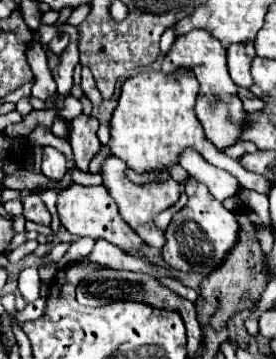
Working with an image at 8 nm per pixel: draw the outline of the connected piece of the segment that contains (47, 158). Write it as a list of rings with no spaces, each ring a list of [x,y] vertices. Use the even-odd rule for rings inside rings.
[[[44,145],[42,147],[42,173],[50,179],[62,179],[64,173],[66,173],[66,157],[50,147],[50,145]]]

